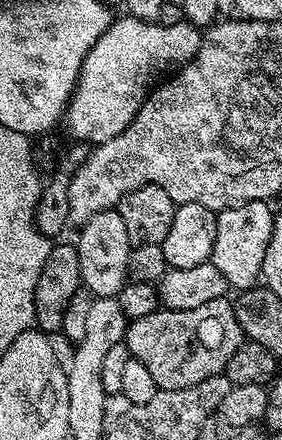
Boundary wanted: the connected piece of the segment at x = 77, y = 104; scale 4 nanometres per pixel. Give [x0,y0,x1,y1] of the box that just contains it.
[65,16,204,147]

